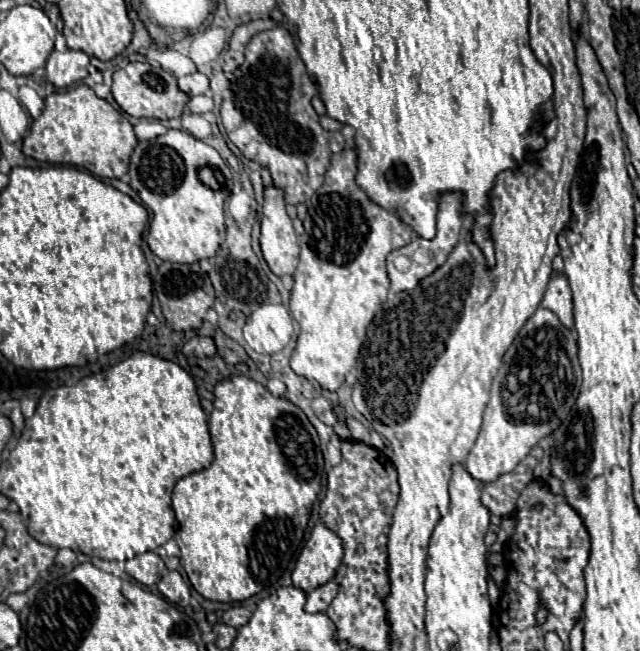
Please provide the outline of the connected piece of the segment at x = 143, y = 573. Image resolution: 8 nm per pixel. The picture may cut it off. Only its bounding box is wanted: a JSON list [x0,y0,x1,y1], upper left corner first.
[125,551,165,585]

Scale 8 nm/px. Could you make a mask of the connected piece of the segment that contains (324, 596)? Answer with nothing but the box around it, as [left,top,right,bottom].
[305,581,339,613]

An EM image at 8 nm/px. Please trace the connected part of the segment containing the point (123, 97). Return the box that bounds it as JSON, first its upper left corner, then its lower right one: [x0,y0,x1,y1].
[113,63,189,121]

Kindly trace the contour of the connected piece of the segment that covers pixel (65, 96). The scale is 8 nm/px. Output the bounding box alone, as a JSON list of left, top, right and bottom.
[23,83,137,177]

